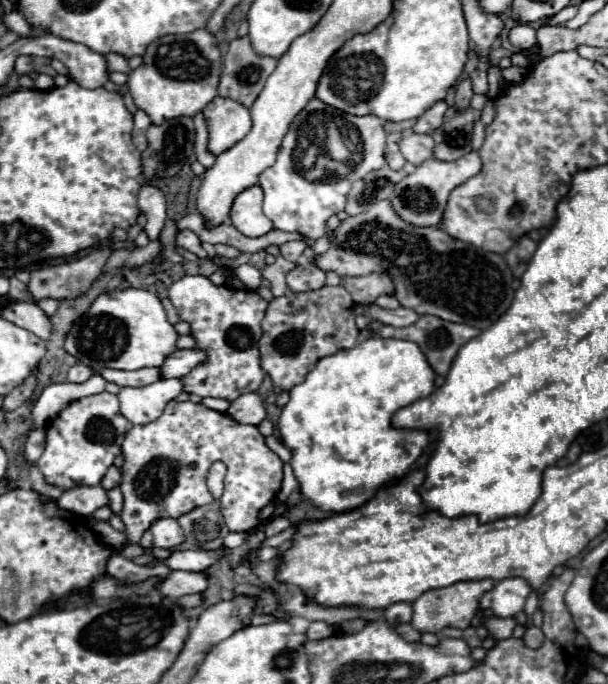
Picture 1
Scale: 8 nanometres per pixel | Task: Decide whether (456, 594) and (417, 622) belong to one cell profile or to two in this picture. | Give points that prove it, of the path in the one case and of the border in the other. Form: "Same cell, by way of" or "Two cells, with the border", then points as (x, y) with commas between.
Same cell, by way of (451, 604), (439, 621)

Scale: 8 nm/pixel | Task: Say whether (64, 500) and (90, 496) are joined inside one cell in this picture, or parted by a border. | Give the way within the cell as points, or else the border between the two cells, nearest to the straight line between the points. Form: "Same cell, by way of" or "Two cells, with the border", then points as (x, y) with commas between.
Same cell, by way of (71, 496)

